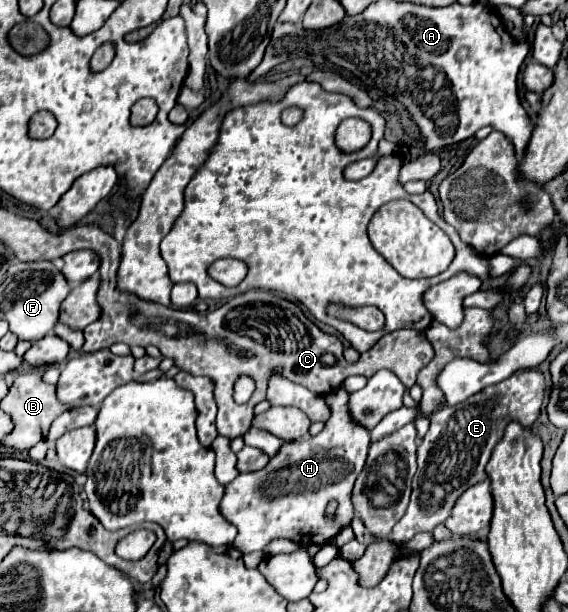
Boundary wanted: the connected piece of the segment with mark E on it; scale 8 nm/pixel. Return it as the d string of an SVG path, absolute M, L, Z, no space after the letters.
M536 369L520 371L496 385L486 387L480 395L472 395L456 407L444 405L430 415L430 429L418 445L418 469L412 479L412 497L404 517L394 525L390 543L396 547L406 545L418 533L432 533L438 525L444 525L456 499L472 485L486 479L486 463L492 447L500 441L500 435L508 421L516 419L530 427L542 407L544 399L544 375Z

